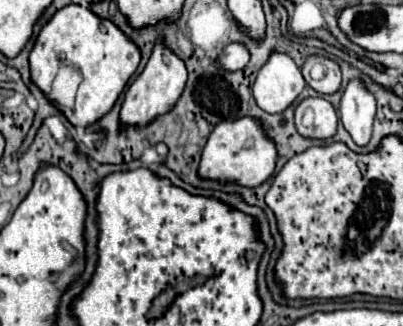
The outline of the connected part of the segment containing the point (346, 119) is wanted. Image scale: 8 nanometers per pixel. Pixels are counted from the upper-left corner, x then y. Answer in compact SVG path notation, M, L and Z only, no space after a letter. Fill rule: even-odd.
M351 78L339 106L339 118L345 130L353 136L359 146L365 146L371 138L375 118L375 96L367 90L365 82Z

